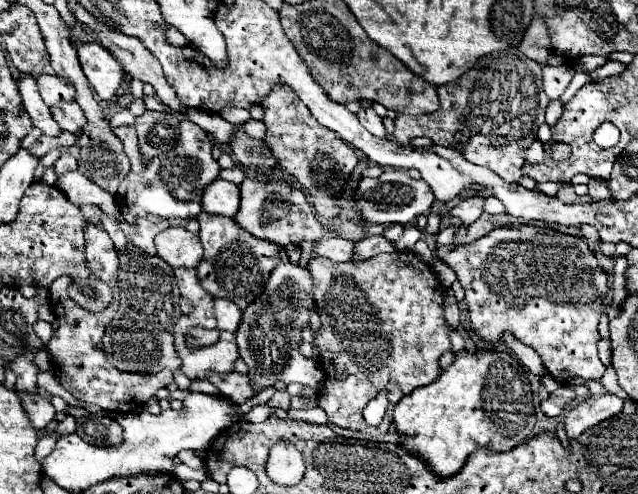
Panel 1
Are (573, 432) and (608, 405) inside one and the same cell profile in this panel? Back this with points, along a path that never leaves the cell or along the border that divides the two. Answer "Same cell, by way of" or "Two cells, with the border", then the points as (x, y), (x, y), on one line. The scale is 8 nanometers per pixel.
Same cell, by way of (591, 415)

